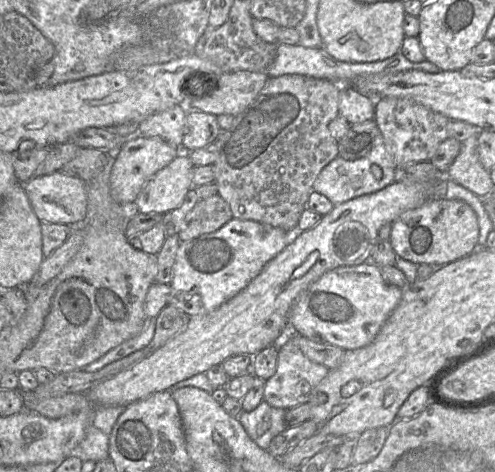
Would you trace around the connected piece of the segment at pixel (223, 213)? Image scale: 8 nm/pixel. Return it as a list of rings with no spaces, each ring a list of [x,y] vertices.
[[[219,194],[200,199],[186,215],[178,232],[179,240],[188,241],[215,232],[232,218],[229,204]]]

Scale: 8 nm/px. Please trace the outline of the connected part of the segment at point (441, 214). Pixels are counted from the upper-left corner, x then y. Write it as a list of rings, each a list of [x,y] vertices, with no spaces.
[[[432,198],[422,206],[401,214],[391,225],[390,243],[401,258],[415,263],[444,266],[473,253],[478,247],[479,223],[475,211],[462,200]]]

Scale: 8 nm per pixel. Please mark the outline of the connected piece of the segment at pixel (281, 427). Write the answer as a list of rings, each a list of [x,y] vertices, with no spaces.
[[[262,402],[252,411],[242,411],[238,417],[248,436],[262,449],[267,450],[272,439],[288,428],[286,410]]]

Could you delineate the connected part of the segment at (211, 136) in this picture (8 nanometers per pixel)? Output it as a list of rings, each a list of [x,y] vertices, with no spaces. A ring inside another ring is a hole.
[[[188,111],[182,150],[193,150],[213,144],[220,134],[217,116],[200,111]]]

